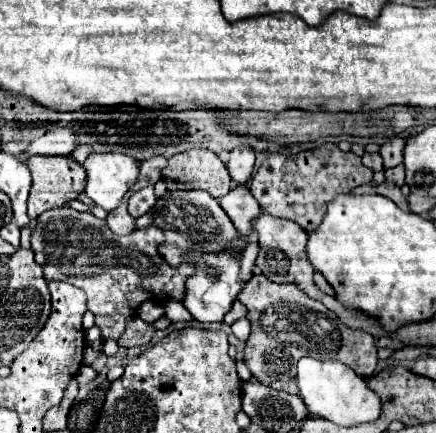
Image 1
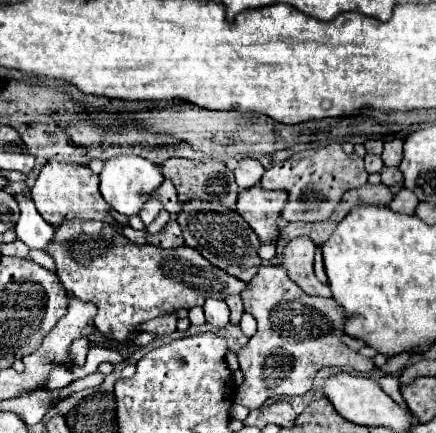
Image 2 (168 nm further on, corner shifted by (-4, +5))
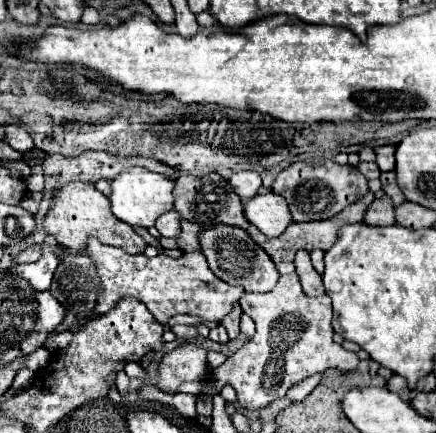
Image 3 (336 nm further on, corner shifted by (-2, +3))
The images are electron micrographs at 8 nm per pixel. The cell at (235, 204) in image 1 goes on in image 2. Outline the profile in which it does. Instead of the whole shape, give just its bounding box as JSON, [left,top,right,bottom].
[236,185,286,243]

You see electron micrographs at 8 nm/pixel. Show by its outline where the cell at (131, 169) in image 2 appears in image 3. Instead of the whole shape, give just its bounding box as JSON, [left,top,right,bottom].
[110,167,174,227]

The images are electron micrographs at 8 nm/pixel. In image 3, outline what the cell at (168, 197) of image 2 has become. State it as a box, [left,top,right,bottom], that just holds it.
[176,219,202,253]

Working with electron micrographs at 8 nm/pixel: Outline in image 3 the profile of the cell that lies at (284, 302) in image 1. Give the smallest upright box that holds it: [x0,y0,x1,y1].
[177,273,358,409]

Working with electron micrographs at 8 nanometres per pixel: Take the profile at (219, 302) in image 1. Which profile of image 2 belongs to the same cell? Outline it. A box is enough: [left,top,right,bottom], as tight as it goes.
[204,299,230,327]

